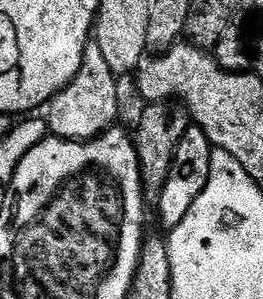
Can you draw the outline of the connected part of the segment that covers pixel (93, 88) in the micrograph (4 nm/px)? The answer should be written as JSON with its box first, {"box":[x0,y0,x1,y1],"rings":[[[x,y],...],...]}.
{"box":[48,42,119,142],"rings":[[[97,42],[86,43],[86,55],[82,57],[80,72],[48,103],[48,130],[55,138],[71,142],[85,142],[106,133],[118,118],[119,79],[108,68],[104,56],[100,54]]]}

